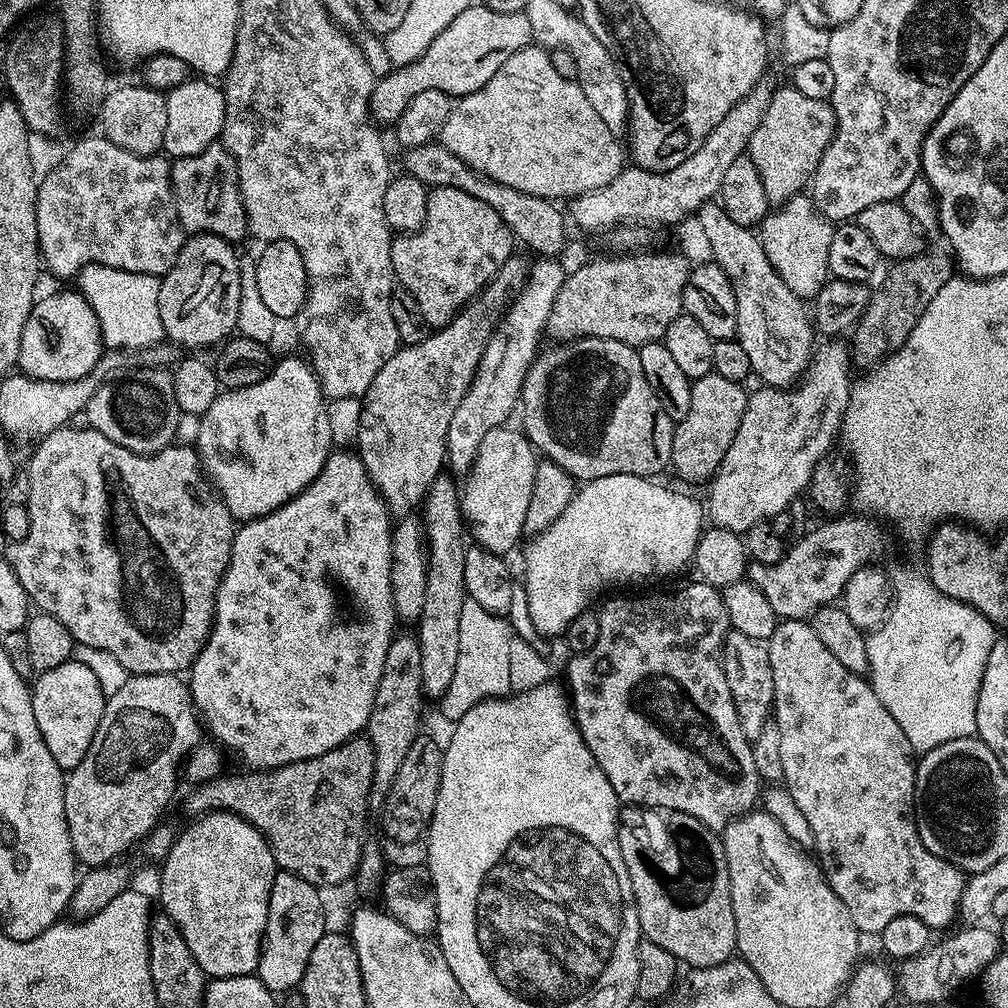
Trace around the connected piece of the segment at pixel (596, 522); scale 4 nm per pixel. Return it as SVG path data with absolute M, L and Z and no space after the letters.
M614 474L606 478L598 478L597 480L587 481L577 491L576 497L570 502L570 506L566 506L566 510L562 510L562 514L551 524L544 532L531 537L527 541L528 549L524 552L524 596L528 599L528 616L532 619L532 624L544 636L559 637L570 626L570 622L574 622L574 618L578 618L580 612L587 612L593 607L592 603L596 599L599 601L607 588L612 588L615 584L628 584L631 580L644 580L647 576L672 576L675 572L680 572L684 567L693 563L696 547L700 541L700 534L706 524L706 516L700 508L688 496L683 496L680 492L671 492L668 488L663 488L657 481L652 478L642 476L631 476L630 474Z

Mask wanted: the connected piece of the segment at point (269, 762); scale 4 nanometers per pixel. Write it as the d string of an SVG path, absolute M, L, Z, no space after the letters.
M352 450L333 451L322 466L318 478L314 478L308 488L303 488L294 499L288 500L272 512L267 512L265 516L255 516L237 527L230 550L230 562L216 591L212 628L208 631L202 650L190 665L186 683L192 693L193 704L202 713L202 724L207 735L209 732L217 745L225 744L230 751L237 752L248 763L245 765L249 769L271 770L321 756L334 750L339 744L348 743L353 736L361 735L367 729L374 698L378 694L378 682L382 682L382 666L386 666L386 650L390 650L390 642L397 631L396 624L398 625L390 582L393 527L394 520L387 504L372 485L359 455Z

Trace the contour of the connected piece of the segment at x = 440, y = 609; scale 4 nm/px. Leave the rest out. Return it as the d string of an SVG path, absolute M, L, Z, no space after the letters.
M441 474L428 488L428 494L422 501L422 519L424 522L424 539L426 541L426 602L422 602L422 614L418 617L420 632L418 639L422 650L422 686L424 696L439 698L446 694L450 681L454 678L454 666L458 666L458 622L462 622L462 606L466 599L463 584L463 558L466 549L466 525L460 511L458 488L448 474Z

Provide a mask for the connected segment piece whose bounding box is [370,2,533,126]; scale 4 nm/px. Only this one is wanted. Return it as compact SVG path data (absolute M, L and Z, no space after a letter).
M482 2L469 3L468 8L462 10L462 14L458 14L458 18L454 18L454 22L450 22L450 26L446 26L446 30L442 30L442 34L438 34L438 38L434 38L430 46L426 46L426 50L417 60L393 67L388 75L379 77L373 83L370 115L377 125L392 126L402 114L402 110L414 99L414 94L422 94L422 90L442 90L449 98L459 98L477 92L486 86L486 82L490 82L490 78L494 78L494 74L498 74L498 70L502 70L506 58L532 43L530 18L526 18L524 12L500 14L498 10L490 10Z

